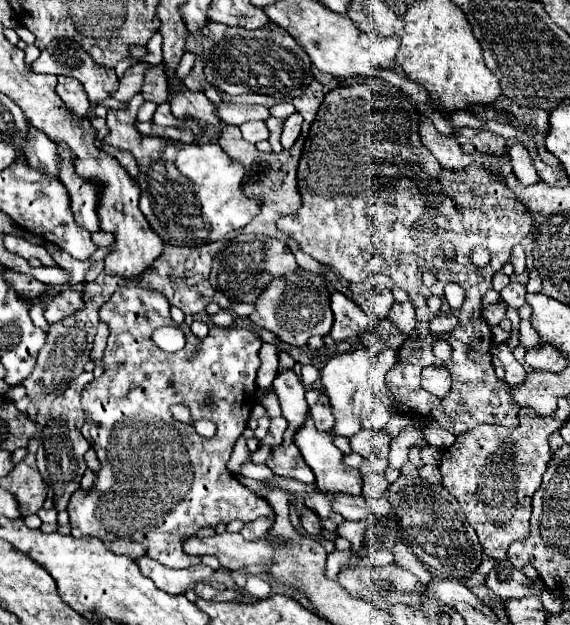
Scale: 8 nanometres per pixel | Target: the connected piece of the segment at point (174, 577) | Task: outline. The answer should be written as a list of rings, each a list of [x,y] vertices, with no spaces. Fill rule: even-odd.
[[[148,557],[138,559],[138,567],[148,579],[152,579],[156,583],[158,589],[162,589],[170,595],[186,593],[196,583],[208,581],[214,575],[214,571],[202,563],[196,567],[188,567],[188,569],[168,569],[168,567],[164,567],[158,561],[152,561]]]

